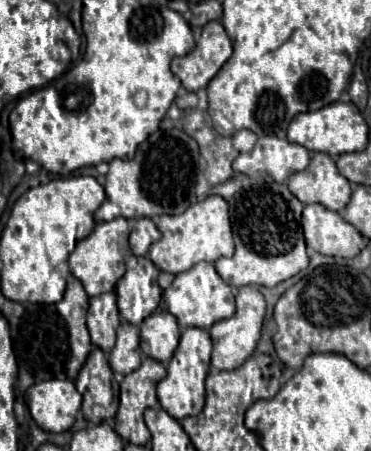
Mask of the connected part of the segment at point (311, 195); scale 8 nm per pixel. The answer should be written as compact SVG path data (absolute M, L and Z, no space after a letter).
M314 153L308 169L294 173L290 177L288 187L302 203L320 203L320 205L324 205L326 209L332 209L332 211L342 211L346 207L346 203L350 201L350 195L352 195L348 179L338 173L334 159L330 159L330 155L326 155L326 153Z

